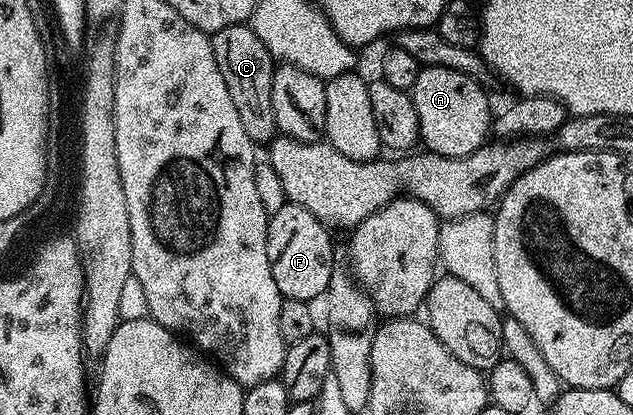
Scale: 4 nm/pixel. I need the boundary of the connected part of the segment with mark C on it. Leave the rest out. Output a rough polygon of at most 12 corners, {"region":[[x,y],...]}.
{"region":[[247,23],[211,33],[218,70],[257,145],[278,132],[272,56]]}

